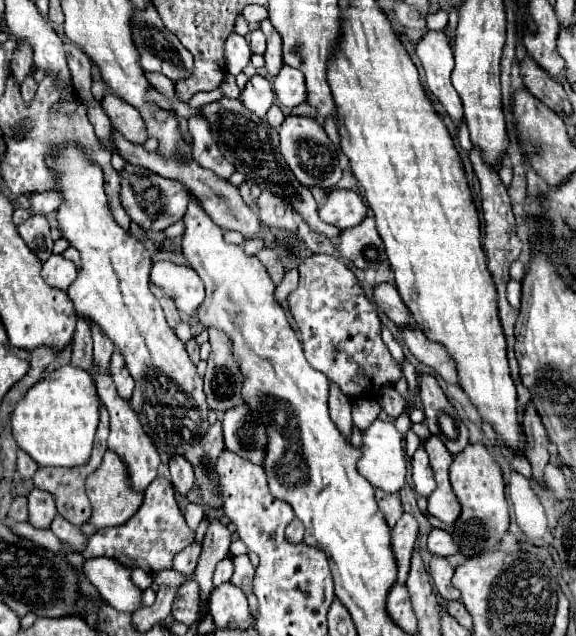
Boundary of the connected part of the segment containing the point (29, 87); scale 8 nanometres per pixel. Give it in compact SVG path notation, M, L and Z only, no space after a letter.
M32 72L26 76L26 80L22 82L22 98L26 100L26 102L30 102L32 98L34 98L34 94L36 94L36 80L34 80L34 76L32 76Z

